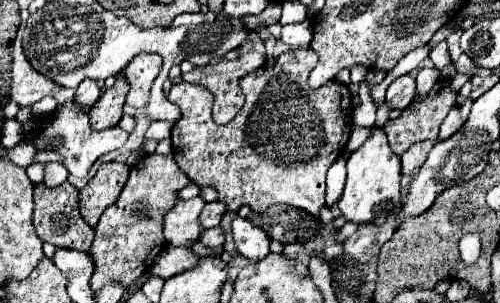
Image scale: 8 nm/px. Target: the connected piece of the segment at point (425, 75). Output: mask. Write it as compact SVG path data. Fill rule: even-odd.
M427 67L421 69L419 75L417 75L417 91L415 91L413 101L423 101L437 81L439 81L439 71L437 69L427 69Z

